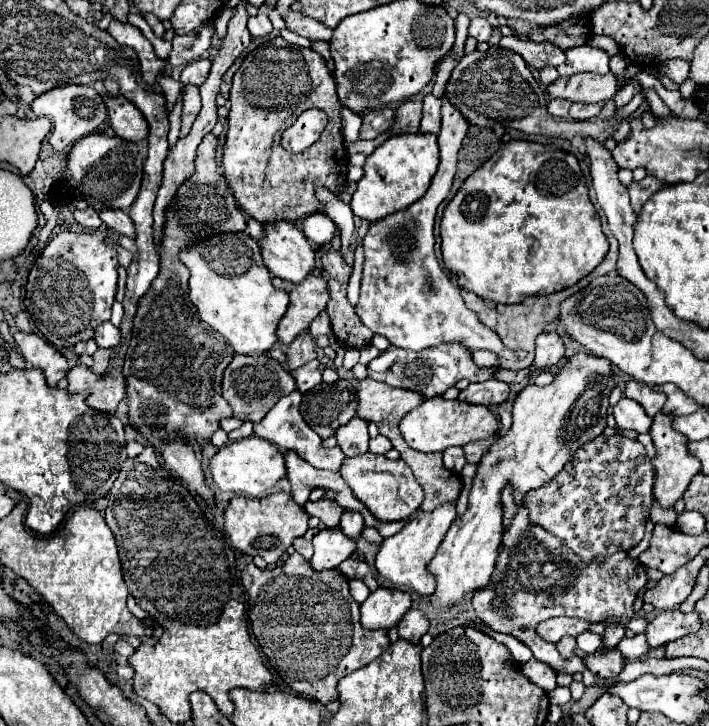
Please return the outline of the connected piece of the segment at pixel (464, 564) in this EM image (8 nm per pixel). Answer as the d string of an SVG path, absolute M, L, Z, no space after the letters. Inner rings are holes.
M573 356L569 364L557 372L549 386L537 388L533 384L519 392L513 402L513 424L509 432L499 436L483 454L481 462L477 464L477 476L473 478L467 510L463 516L453 520L441 546L429 562L429 570L437 578L437 590L431 598L433 606L455 606L463 602L465 594L471 594L473 590L485 588L485 584L489 584L499 554L501 536L505 532L501 490L509 484L515 504L523 506L523 496L529 490L539 488L541 484L549 484L571 460L577 448L601 436L607 426L607 396L613 386L615 374L609 360L597 356ZM591 384L599 384L601 394L597 400L589 400L585 406L577 406L579 398Z

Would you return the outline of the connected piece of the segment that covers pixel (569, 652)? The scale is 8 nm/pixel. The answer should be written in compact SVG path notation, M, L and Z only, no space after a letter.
M563 636L559 642L557 642L557 650L563 658L571 658L573 656L573 650L575 650L575 638L573 636Z

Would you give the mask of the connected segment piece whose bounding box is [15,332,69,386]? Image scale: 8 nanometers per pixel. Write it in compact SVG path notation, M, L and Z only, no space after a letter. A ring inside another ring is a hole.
M17 332L15 342L27 364L43 370L49 386L57 386L57 382L67 374L69 370L67 358L59 354L51 344L47 344L41 336Z

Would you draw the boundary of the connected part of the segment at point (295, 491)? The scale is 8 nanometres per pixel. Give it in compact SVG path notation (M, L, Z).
M293 450L287 452L285 458L287 458L287 478L291 482L291 496L299 506L303 506L309 500L309 494L311 494L313 488L323 486L323 488L335 492L335 500L343 508L355 508L357 512L361 512L363 518L365 518L365 524L375 526L383 538L395 534L401 528L401 524L405 524L405 522L377 522L377 518L373 518L371 512L353 496L351 488L341 480L339 472L335 474L335 472L311 468Z

